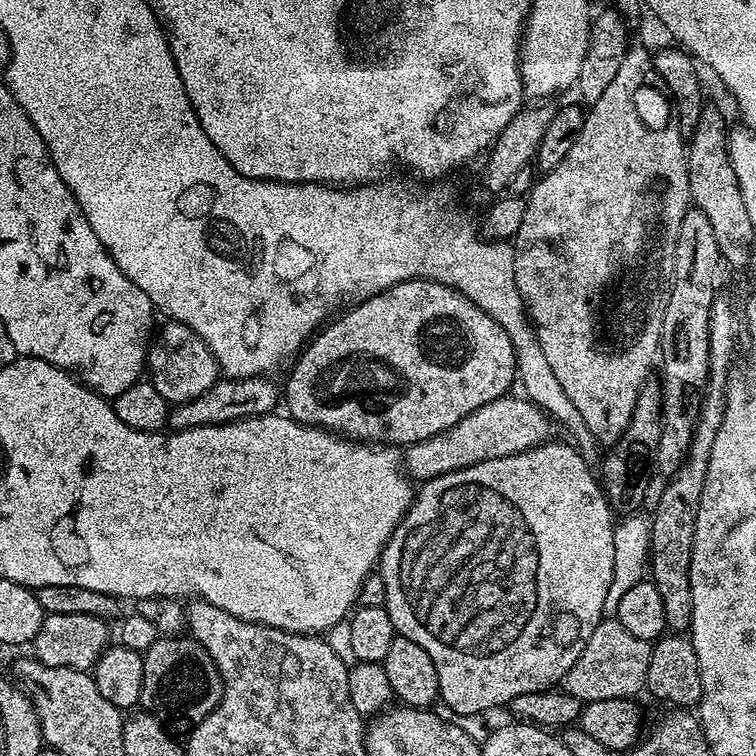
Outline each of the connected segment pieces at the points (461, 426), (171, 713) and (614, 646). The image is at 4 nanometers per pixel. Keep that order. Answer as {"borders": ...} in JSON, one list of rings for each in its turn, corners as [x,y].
{"borders":[[[[505,394],[493,402],[472,411],[462,421],[448,431],[435,435],[434,438],[411,444],[402,454],[402,466],[409,477],[416,482],[432,480],[444,473],[464,469],[490,458],[508,457],[510,454],[526,452],[551,436],[549,415],[525,397]]],[[[183,635],[160,636],[148,649],[143,649],[142,655],[144,673],[139,707],[143,711],[165,721],[199,722],[205,720],[209,712],[220,705],[224,683],[210,654],[206,654],[206,650],[197,640],[185,638]]],[[[605,618],[600,621],[600,625],[590,634],[590,642],[586,642],[586,650],[574,662],[574,666],[565,674],[562,681],[563,691],[569,692],[574,698],[582,702],[589,700],[601,700],[602,698],[614,698],[615,700],[627,700],[639,697],[639,692],[645,691],[648,682],[648,671],[650,670],[650,654],[652,644],[642,638],[634,638],[626,626],[622,626],[615,618]]]]}

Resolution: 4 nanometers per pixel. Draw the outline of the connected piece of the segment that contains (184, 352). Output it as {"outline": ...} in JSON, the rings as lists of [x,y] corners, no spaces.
{"outline":[[[168,322],[165,325],[160,333],[157,331],[151,337],[146,372],[154,390],[158,390],[158,394],[162,394],[162,398],[166,398],[169,405],[175,406],[198,398],[198,394],[206,394],[206,390],[210,390],[210,386],[216,384],[221,370],[206,342],[202,342],[202,338],[194,334],[190,326],[175,322]]]}

